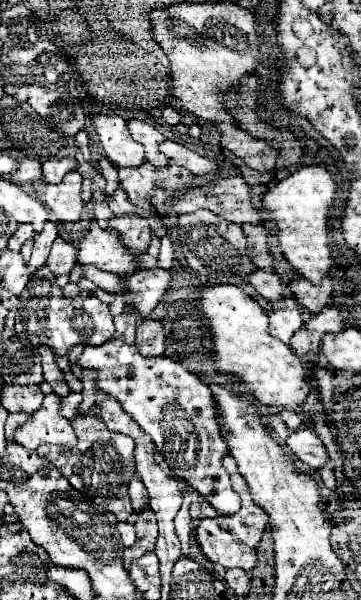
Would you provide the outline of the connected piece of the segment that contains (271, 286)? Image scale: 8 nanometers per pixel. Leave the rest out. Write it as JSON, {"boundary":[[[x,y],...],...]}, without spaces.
{"boundary":[[[254,270],[248,276],[248,284],[266,300],[280,300],[280,290],[282,290],[282,282],[280,278],[272,272],[272,270]]]}

